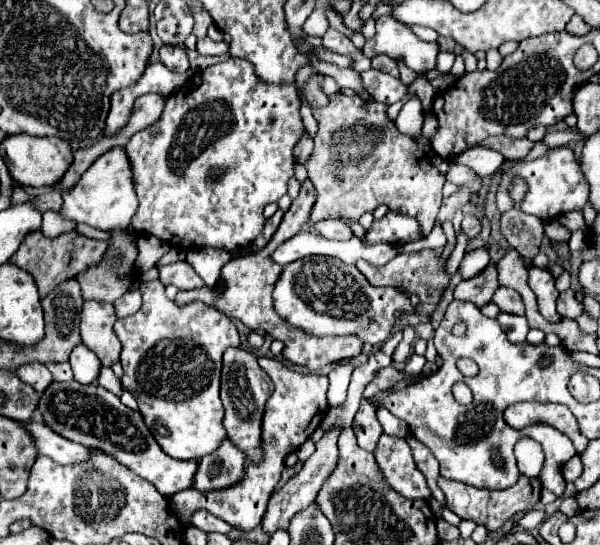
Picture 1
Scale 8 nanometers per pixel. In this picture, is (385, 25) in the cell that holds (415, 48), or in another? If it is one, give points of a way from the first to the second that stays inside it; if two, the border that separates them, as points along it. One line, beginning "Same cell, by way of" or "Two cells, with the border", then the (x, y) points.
Same cell, by way of (398, 42)

